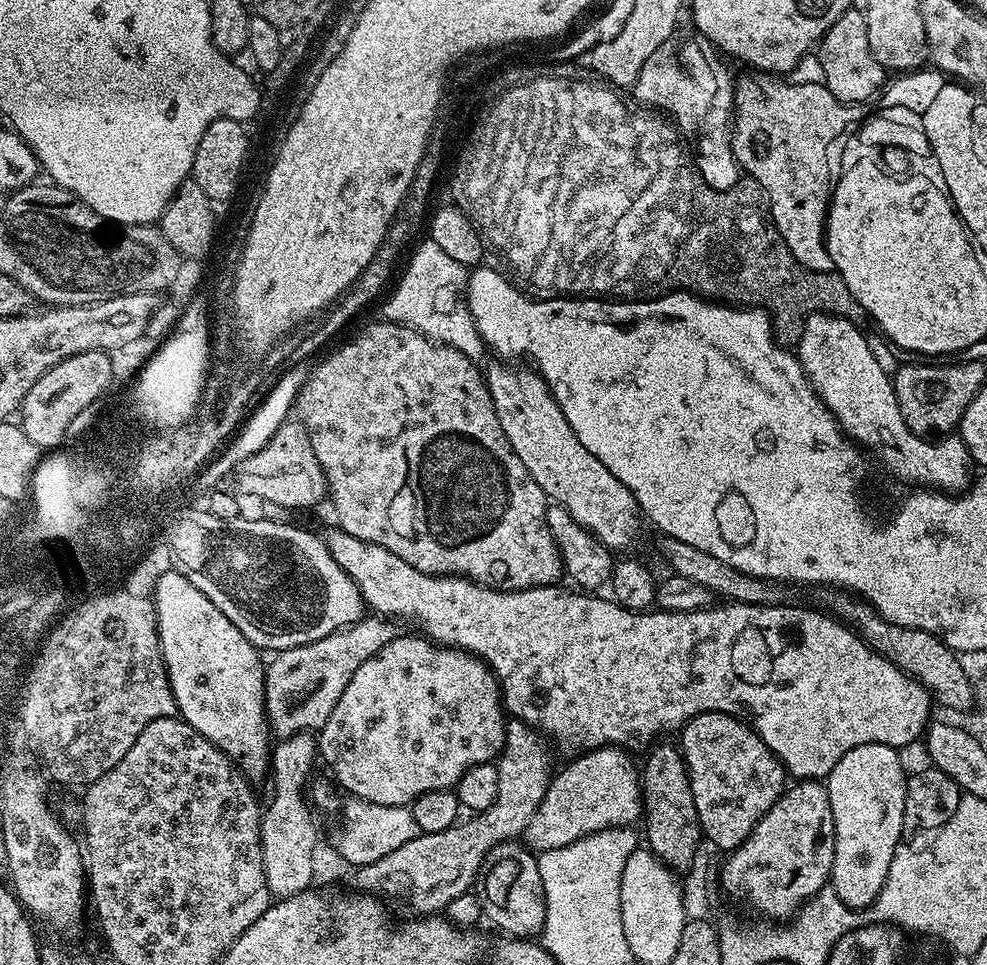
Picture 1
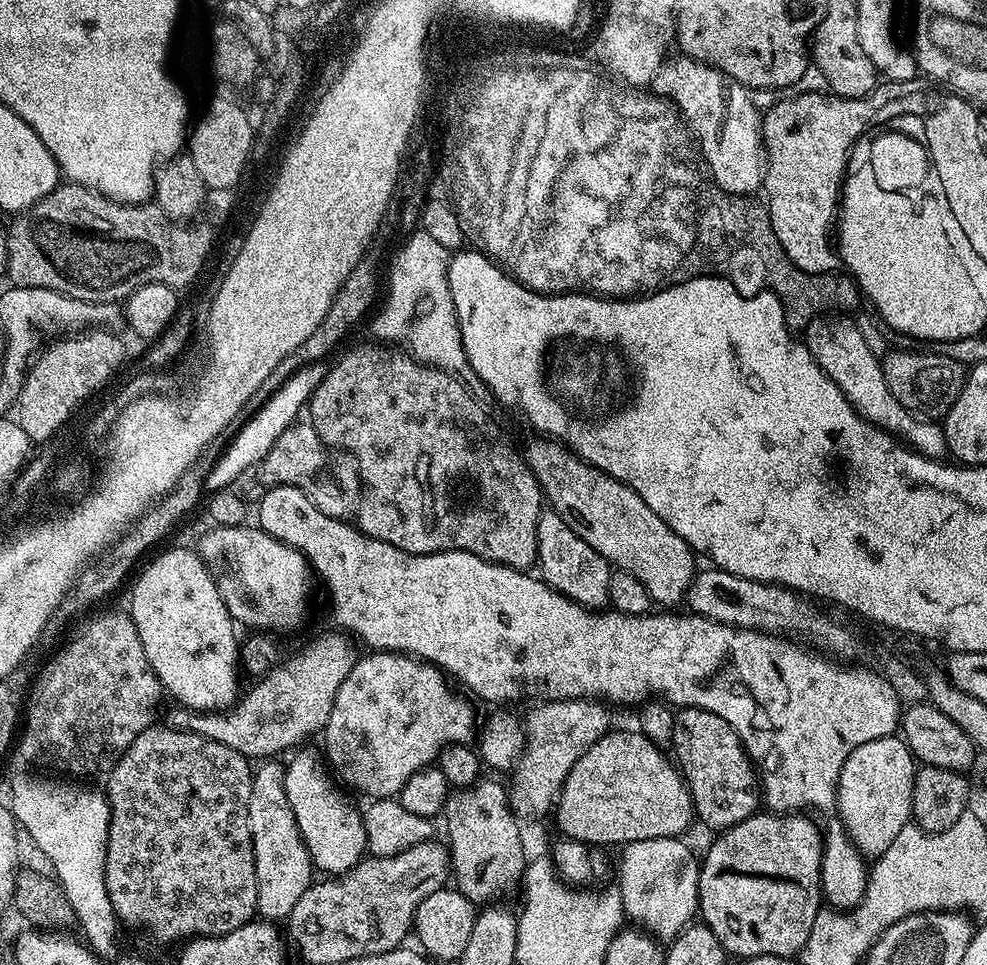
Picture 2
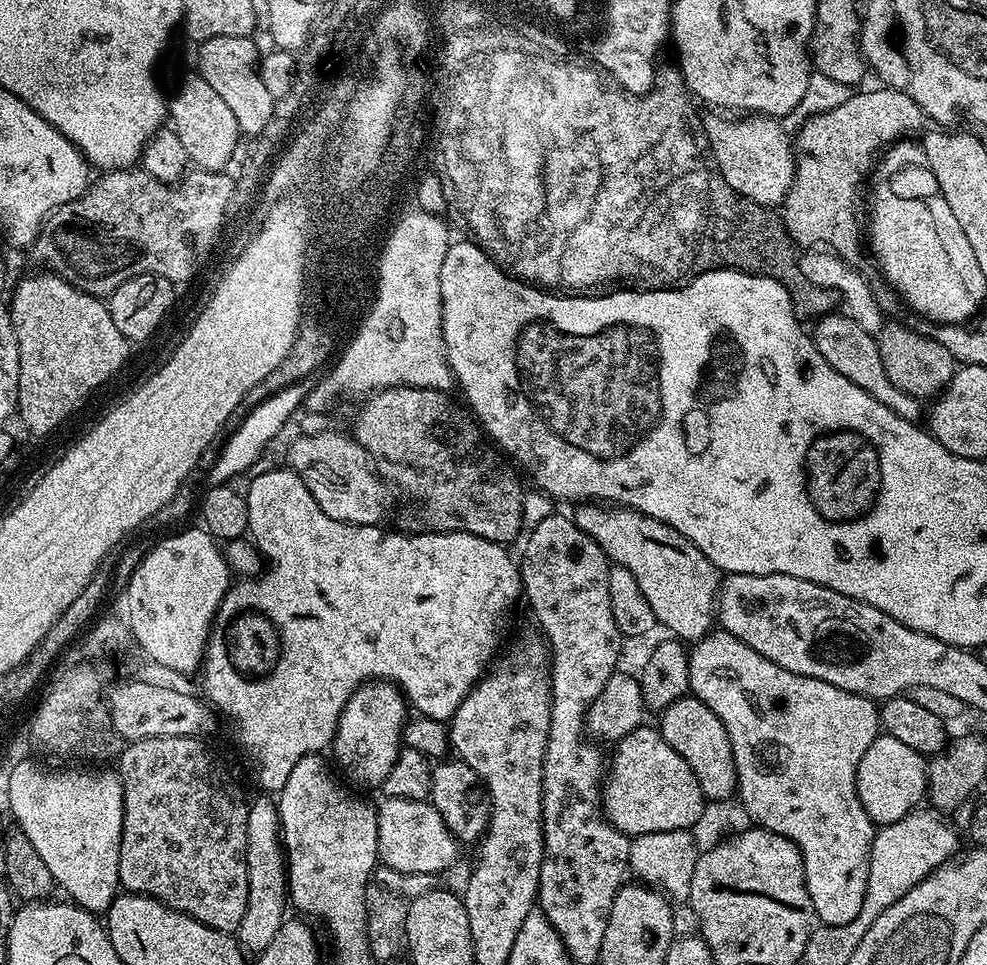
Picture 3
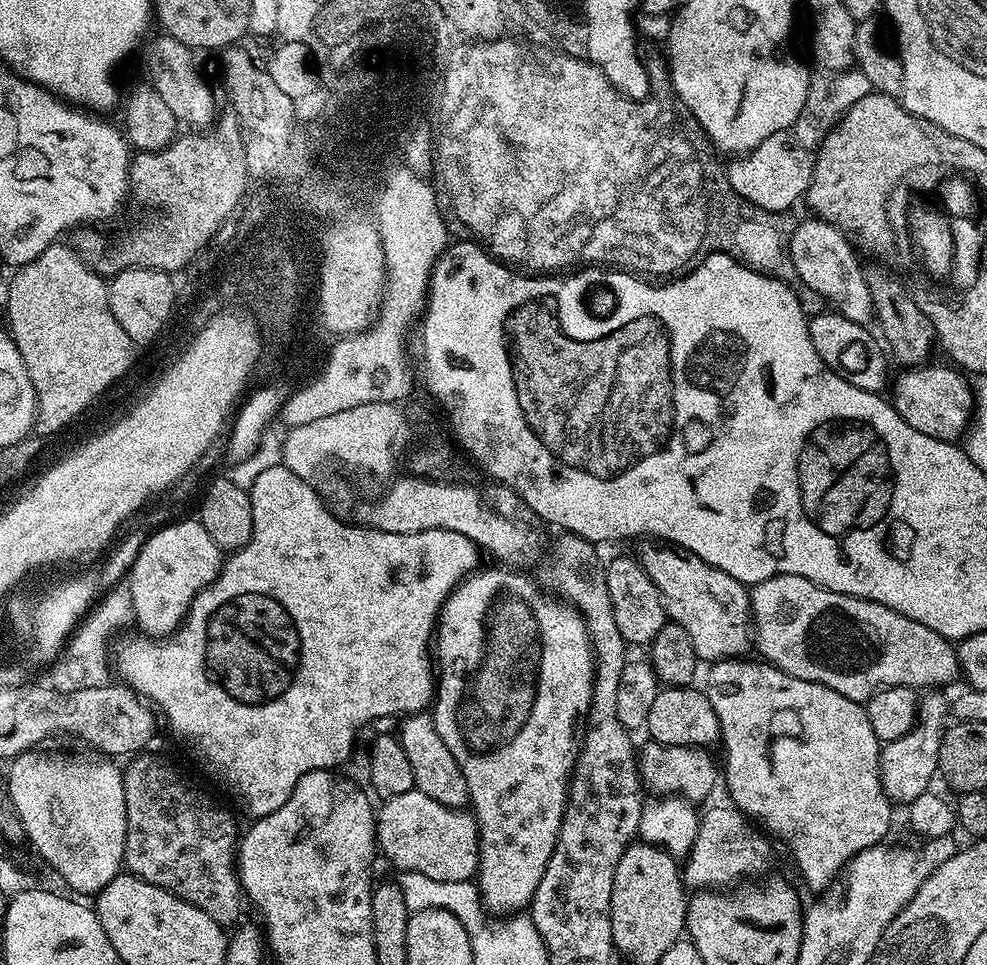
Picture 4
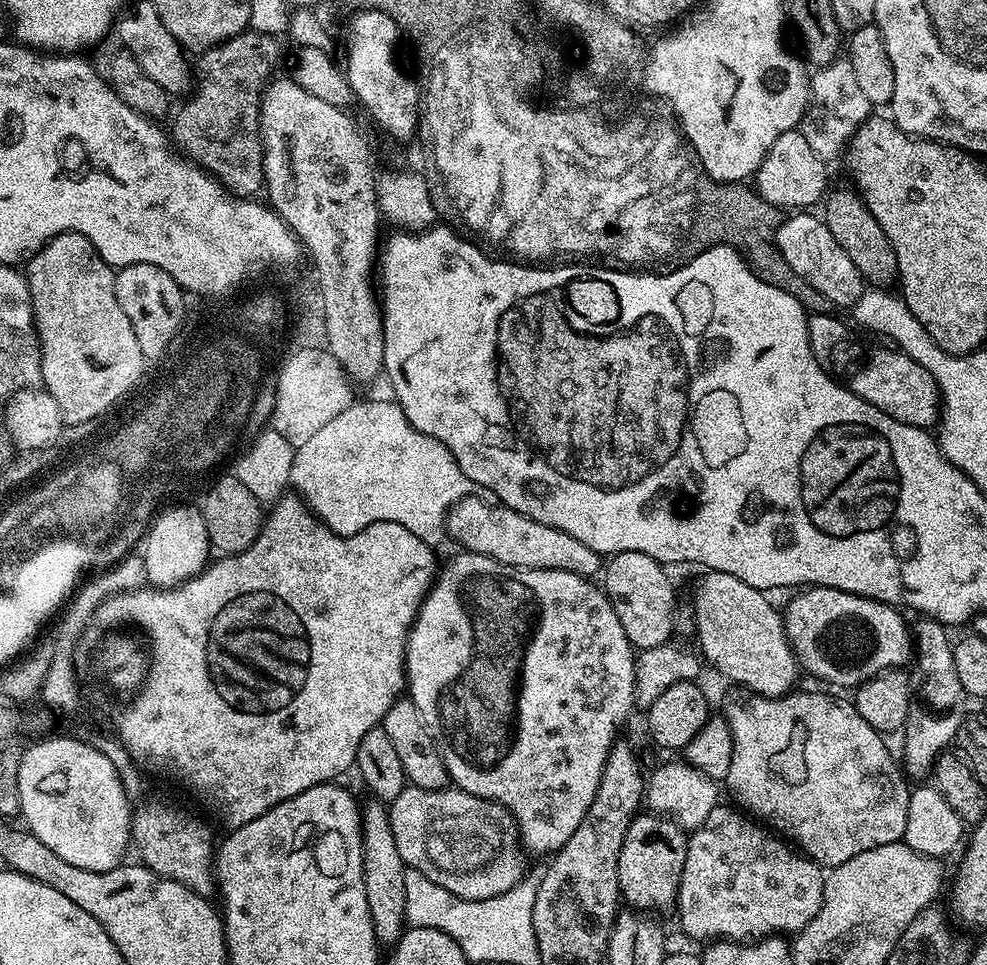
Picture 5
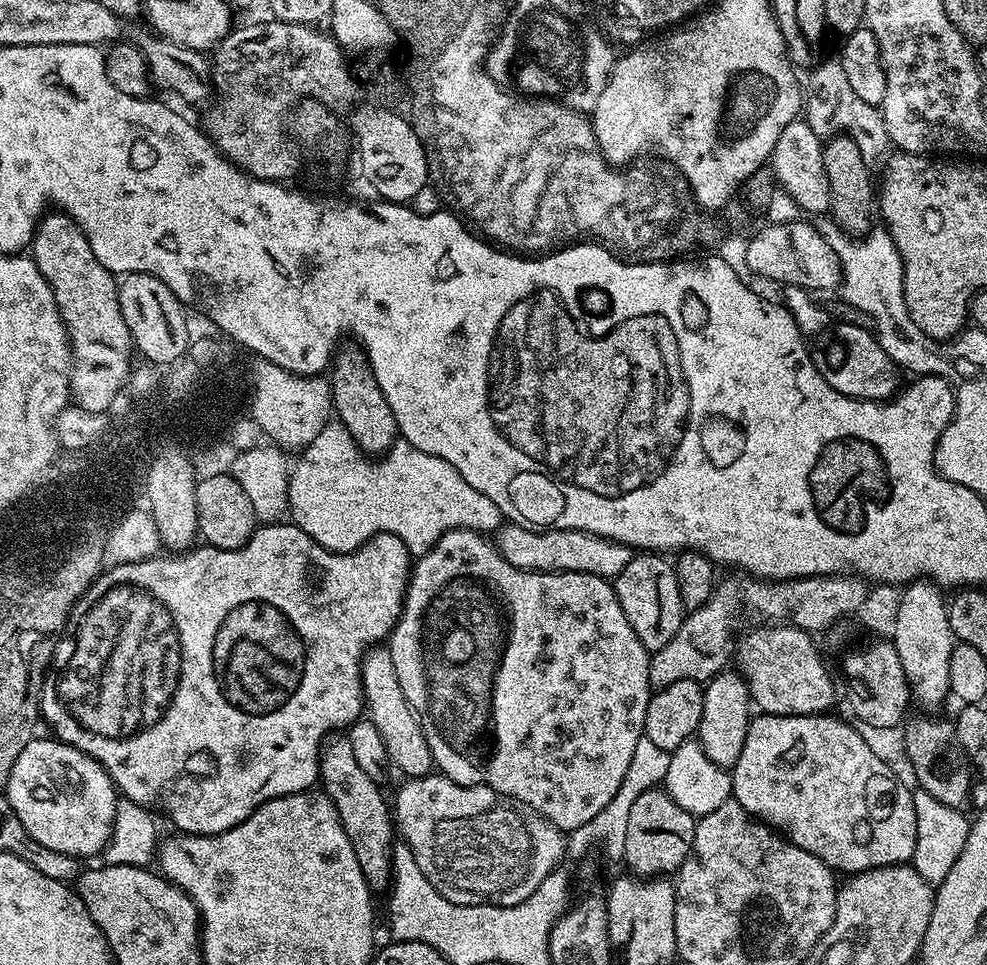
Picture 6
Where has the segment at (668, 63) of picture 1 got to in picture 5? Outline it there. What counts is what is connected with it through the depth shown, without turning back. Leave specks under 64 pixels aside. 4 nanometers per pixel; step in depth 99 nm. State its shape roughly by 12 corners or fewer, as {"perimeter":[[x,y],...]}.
{"perimeter":[[799,130],[782,134],[754,177],[781,210],[829,191],[825,161]]}

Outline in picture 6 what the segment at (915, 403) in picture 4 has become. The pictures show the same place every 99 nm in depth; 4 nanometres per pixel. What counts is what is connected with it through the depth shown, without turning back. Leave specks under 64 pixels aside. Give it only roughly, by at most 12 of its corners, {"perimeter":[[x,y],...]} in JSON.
{"perimeter":[[835,325],[844,357],[816,369],[855,400],[887,402],[902,370],[871,331]]}

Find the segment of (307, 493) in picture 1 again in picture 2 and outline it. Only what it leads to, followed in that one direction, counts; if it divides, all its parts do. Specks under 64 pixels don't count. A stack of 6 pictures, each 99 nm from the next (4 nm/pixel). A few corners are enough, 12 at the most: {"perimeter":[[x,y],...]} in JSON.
{"perimeter":[[311,423],[291,424],[259,463],[322,514],[351,517],[360,469]]}

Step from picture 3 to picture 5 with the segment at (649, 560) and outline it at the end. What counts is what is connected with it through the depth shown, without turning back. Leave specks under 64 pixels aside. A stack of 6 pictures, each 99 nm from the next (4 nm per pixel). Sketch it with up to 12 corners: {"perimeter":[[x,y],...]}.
{"perimeter":[[708,570],[690,600],[699,655],[760,696],[802,669],[781,609]]}

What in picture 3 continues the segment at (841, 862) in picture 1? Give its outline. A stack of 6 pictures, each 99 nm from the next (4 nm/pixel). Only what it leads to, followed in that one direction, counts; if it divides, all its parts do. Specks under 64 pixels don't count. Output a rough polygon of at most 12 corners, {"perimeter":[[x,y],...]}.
{"perimeter":[[887,734],[862,754],[858,798],[873,824],[917,811],[928,766]]}

